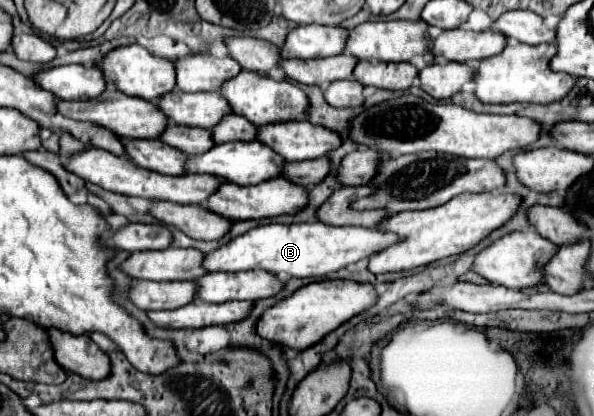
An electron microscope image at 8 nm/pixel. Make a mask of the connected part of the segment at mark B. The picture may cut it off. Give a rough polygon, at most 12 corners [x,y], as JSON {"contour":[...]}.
{"contour":[[258,225],[206,271],[322,277],[396,243],[372,227]]}

